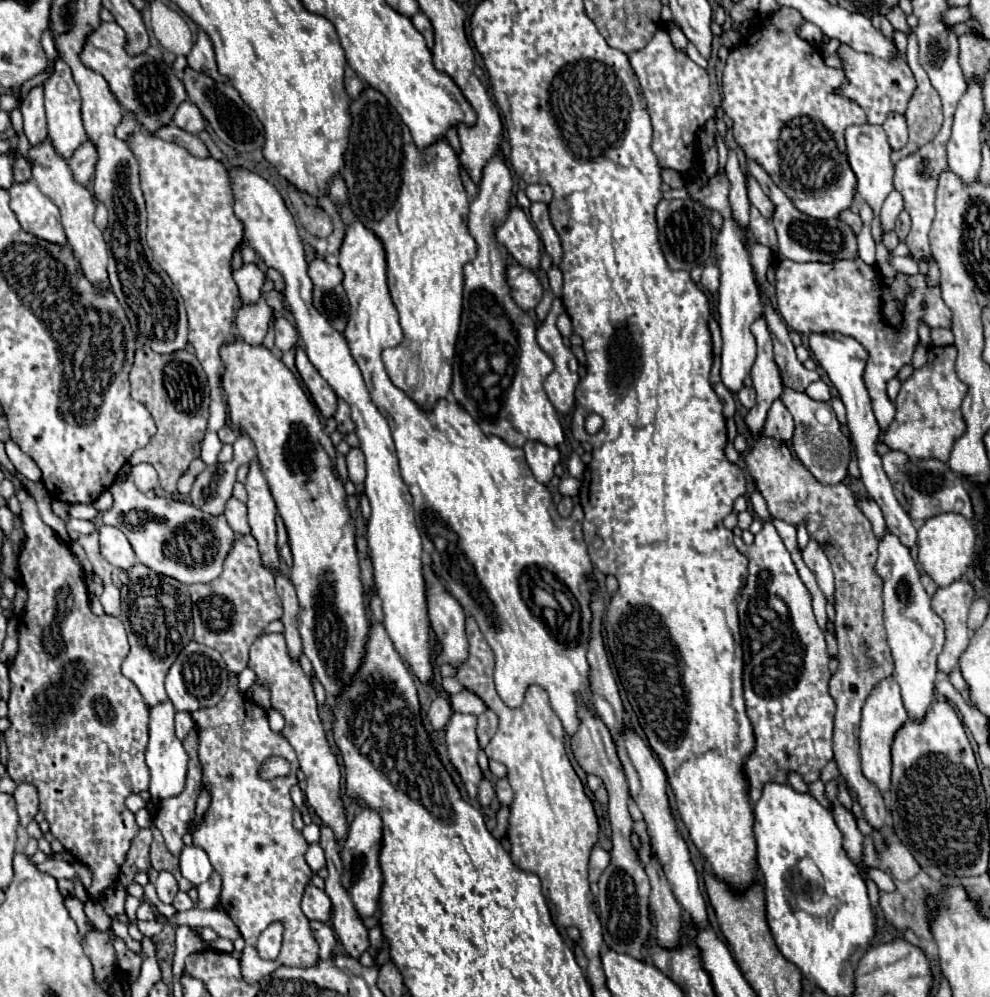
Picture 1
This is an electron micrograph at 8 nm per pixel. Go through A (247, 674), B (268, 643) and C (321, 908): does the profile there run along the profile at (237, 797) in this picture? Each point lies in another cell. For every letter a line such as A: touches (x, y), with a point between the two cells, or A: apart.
A: touches (237, 687)
B: touches (292, 748)
C: touches (300, 902)

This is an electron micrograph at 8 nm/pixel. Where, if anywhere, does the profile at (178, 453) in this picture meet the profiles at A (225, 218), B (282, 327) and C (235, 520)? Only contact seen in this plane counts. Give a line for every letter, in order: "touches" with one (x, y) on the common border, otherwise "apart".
A: touches (209, 400)
B: apart
C: apart

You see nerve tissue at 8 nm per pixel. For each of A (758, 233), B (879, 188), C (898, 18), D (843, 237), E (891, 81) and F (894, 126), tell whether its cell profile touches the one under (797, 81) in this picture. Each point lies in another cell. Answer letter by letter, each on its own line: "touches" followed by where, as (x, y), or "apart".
A: apart
B: touches (846, 153)
C: apart
D: touches (770, 177)
E: touches (850, 99)
F: apart

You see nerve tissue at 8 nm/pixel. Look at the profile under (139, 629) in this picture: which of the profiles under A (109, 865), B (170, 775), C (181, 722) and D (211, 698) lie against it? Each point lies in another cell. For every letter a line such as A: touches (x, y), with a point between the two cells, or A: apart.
A: touches (124, 660)
B: touches (158, 703)
C: apart
D: touches (170, 668)

